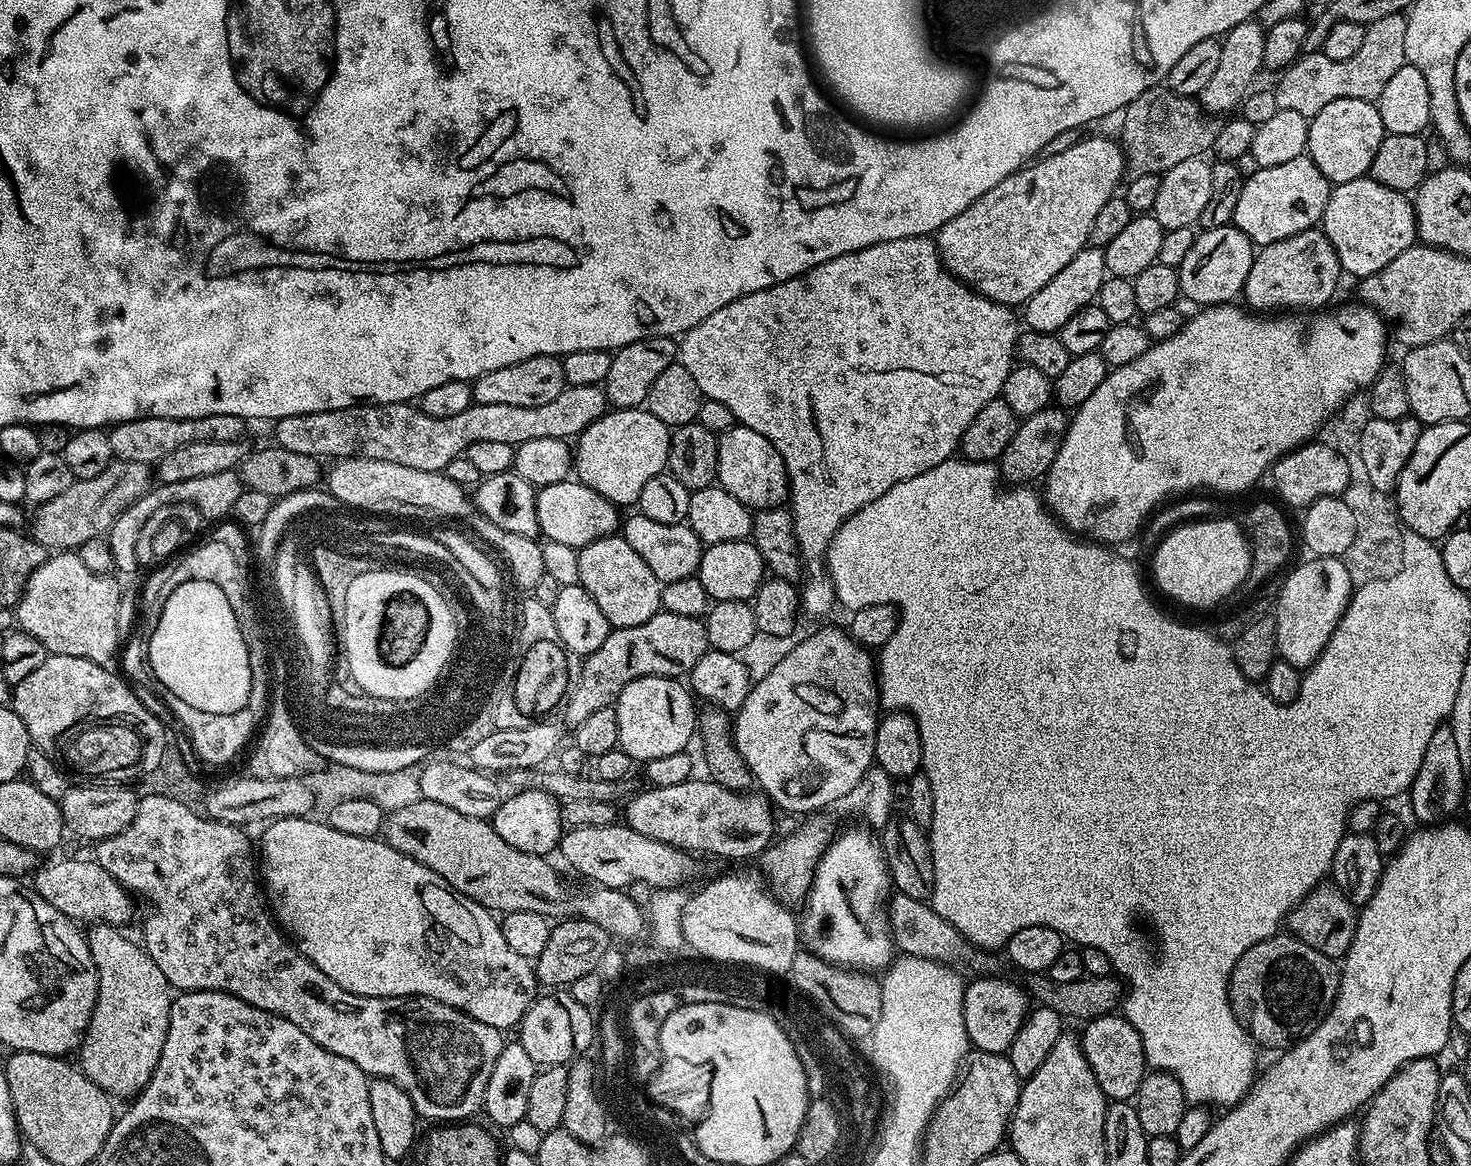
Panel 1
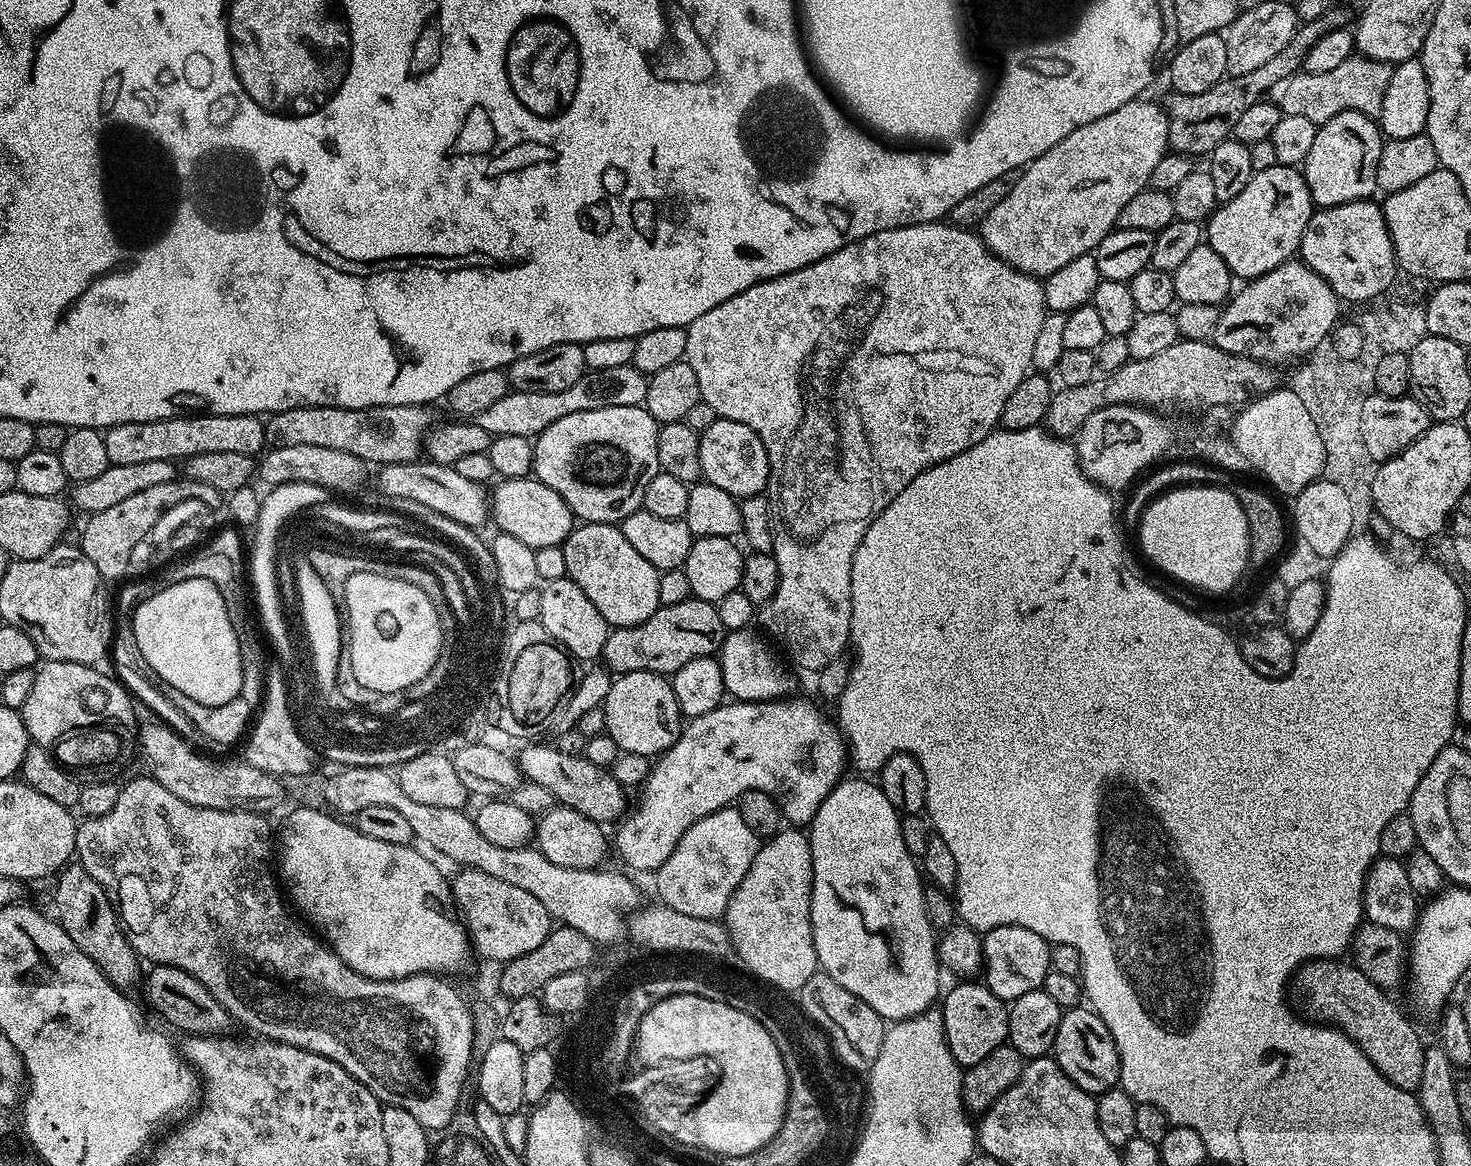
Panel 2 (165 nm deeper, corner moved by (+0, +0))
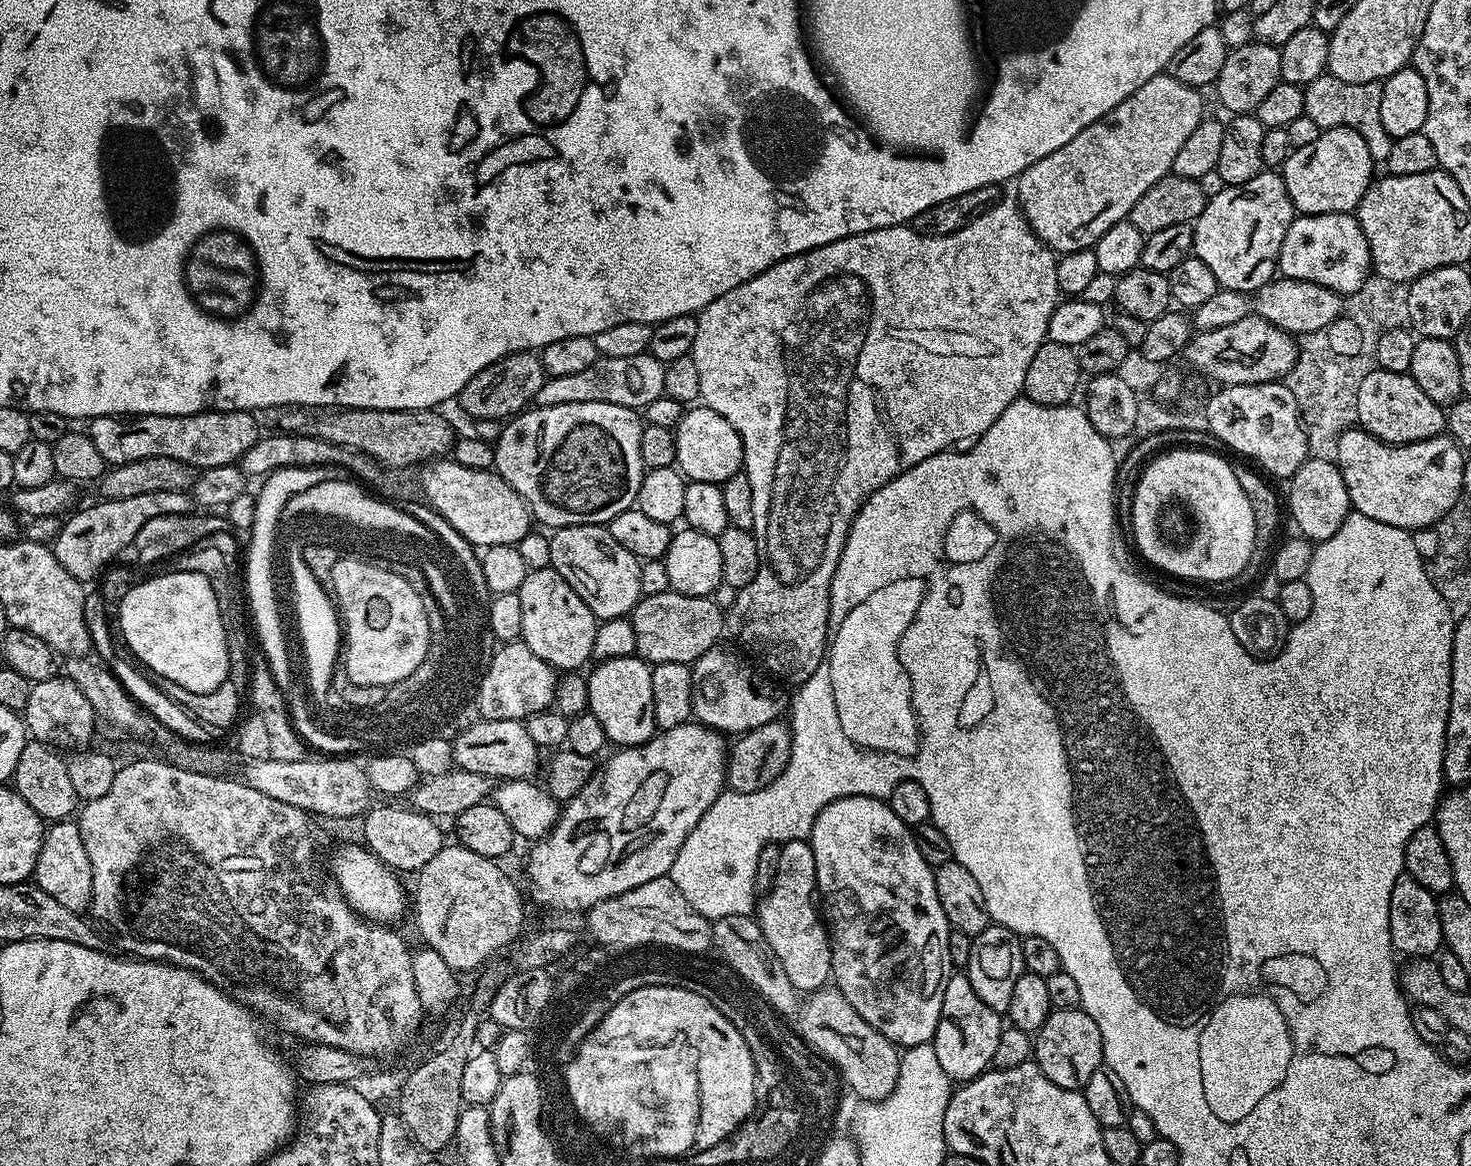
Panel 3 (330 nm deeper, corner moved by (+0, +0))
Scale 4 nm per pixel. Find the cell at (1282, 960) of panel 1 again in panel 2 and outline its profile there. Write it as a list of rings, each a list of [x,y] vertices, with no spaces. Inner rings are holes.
[[[1311,960],[1308,972],[1308,1012],[1313,1021],[1335,1026],[1353,1040],[1387,1080],[1402,1090],[1415,1093],[1420,1087],[1425,1041],[1420,1041],[1411,1022],[1404,1017],[1389,993],[1370,982],[1351,963]]]

